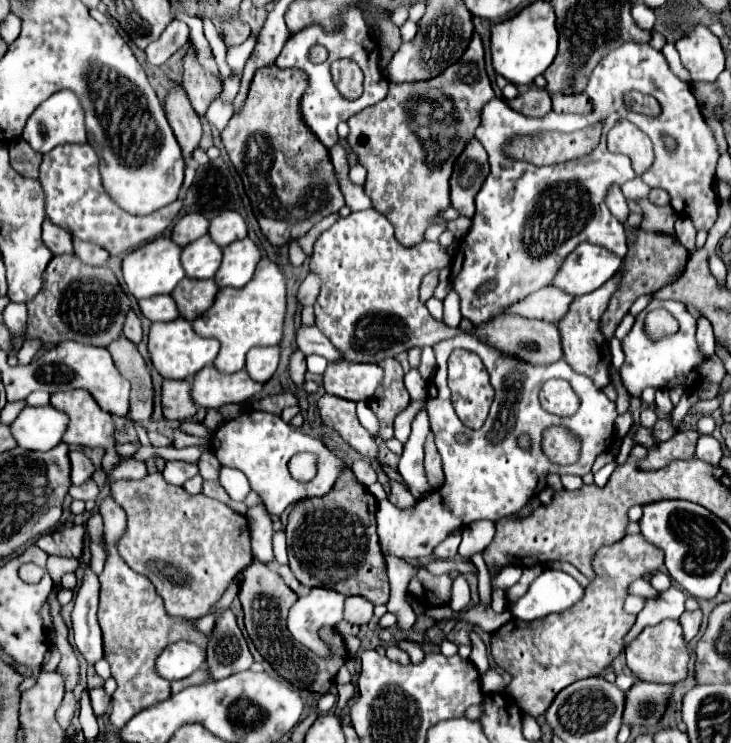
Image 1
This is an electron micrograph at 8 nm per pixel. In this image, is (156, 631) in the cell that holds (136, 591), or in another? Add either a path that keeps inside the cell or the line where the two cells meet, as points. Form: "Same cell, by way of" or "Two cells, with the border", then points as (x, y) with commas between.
Same cell, by way of (143, 611)

